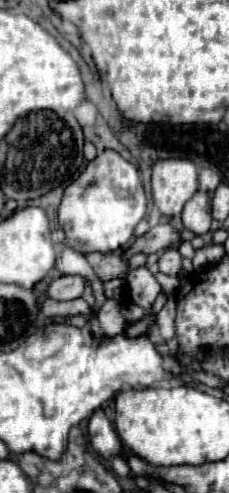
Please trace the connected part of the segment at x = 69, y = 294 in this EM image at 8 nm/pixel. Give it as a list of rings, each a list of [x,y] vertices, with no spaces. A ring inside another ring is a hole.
[[[61,276],[47,288],[47,296],[53,300],[75,300],[83,294],[85,280],[81,276]]]

